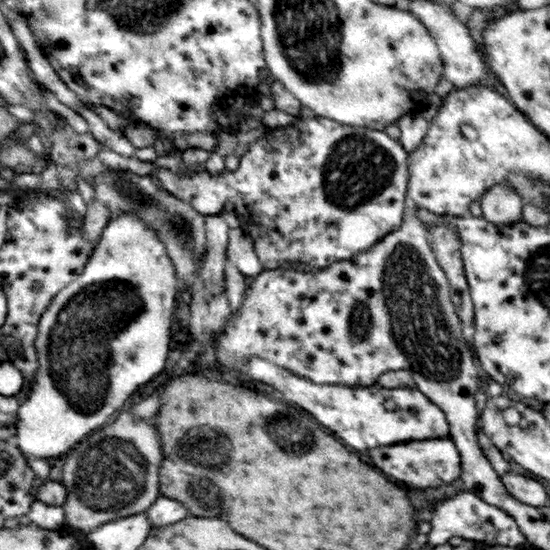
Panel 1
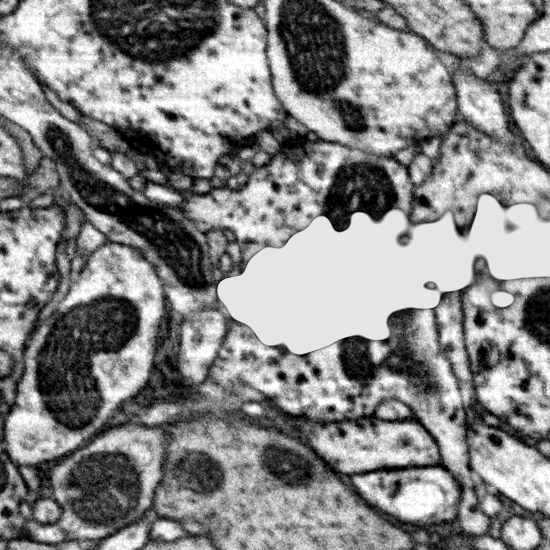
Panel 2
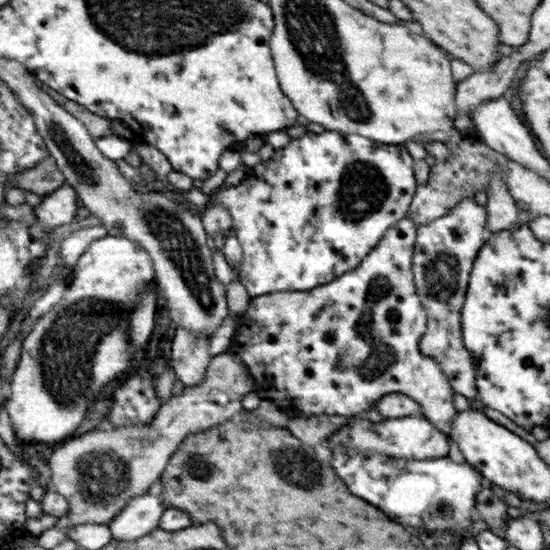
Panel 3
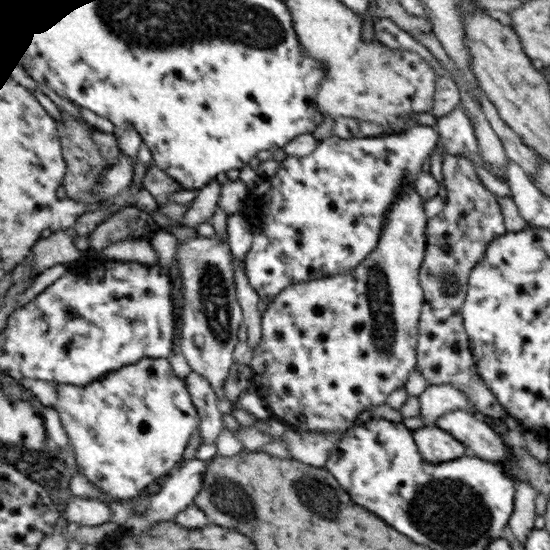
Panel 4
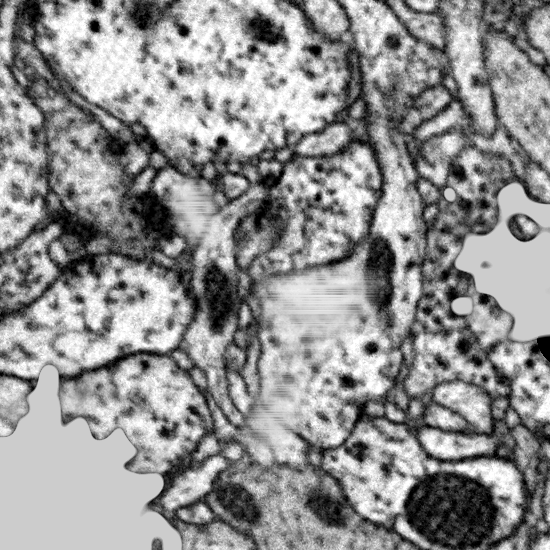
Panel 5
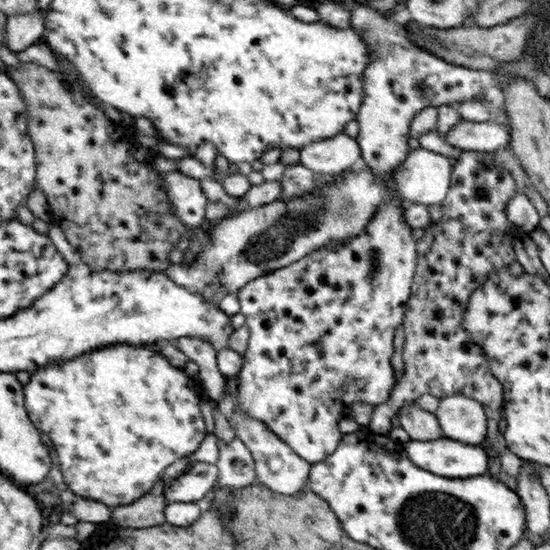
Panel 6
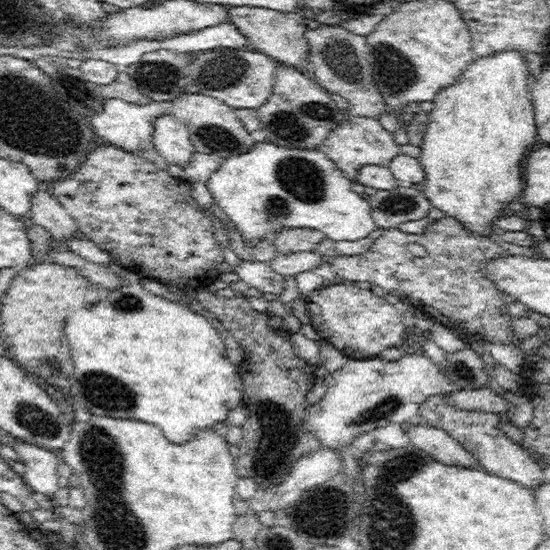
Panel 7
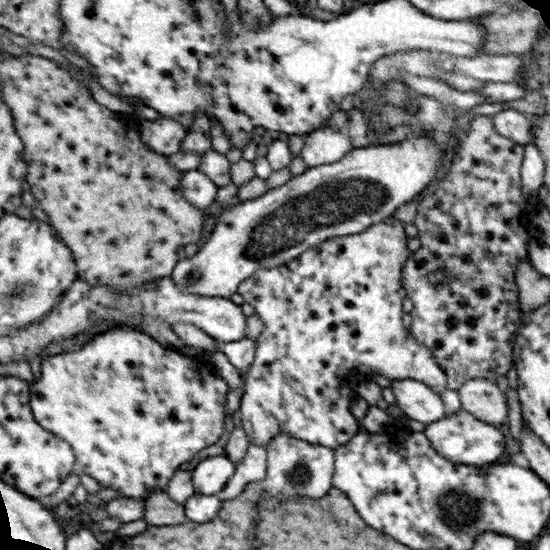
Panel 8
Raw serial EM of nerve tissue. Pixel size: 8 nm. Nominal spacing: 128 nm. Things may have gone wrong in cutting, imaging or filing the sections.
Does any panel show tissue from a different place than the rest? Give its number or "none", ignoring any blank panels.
7

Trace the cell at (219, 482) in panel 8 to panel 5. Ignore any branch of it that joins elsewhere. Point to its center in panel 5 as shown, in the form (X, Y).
(190, 487)

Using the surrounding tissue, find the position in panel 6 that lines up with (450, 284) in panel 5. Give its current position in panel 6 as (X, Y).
(443, 300)

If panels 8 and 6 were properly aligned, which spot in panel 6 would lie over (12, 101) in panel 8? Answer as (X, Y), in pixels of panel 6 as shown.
(14, 97)

